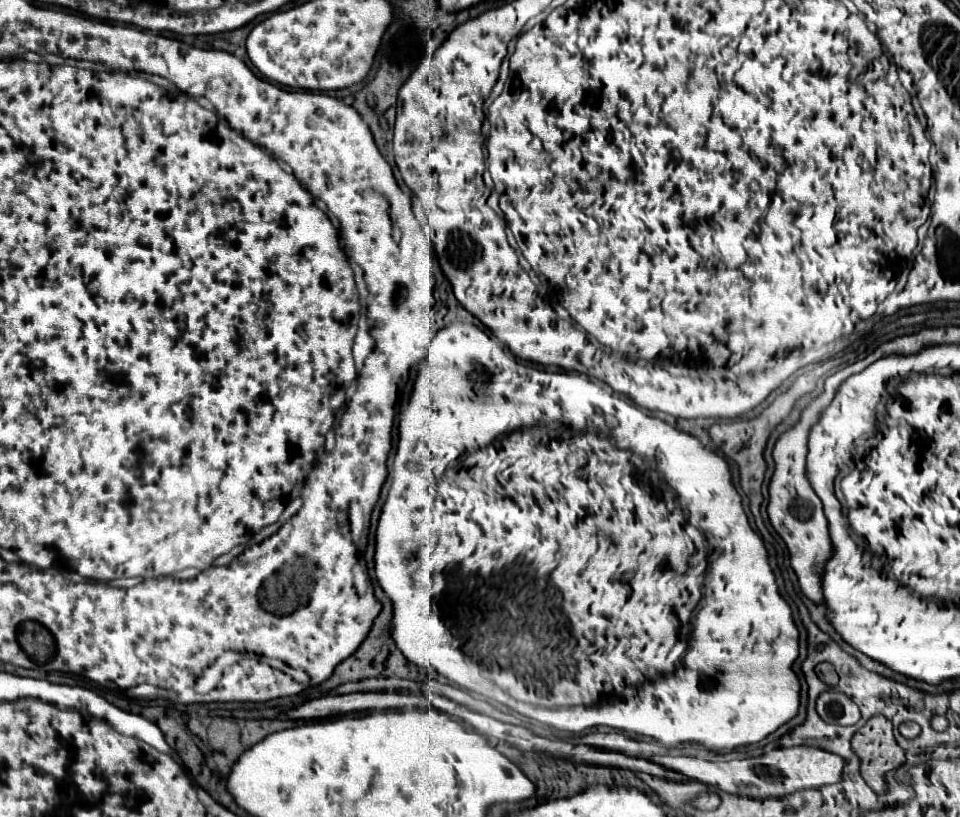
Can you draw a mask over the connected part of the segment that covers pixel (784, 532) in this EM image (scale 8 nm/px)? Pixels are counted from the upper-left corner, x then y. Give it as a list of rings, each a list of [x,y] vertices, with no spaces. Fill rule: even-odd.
[[[837,373],[831,375],[825,381],[823,395],[813,399],[813,403],[803,411],[801,421],[779,437],[779,441],[773,449],[775,473],[773,473],[773,479],[769,485],[767,513],[769,513],[771,525],[787,543],[787,549],[791,553],[791,567],[795,569],[795,573],[799,577],[801,591],[821,607],[825,607],[821,577],[823,577],[823,567],[827,565],[827,559],[831,559],[831,537],[829,537],[829,525],[827,525],[827,517],[823,513],[821,499],[815,495],[815,491],[807,479],[807,469],[805,469],[807,431],[811,431],[811,423],[815,423],[815,419],[819,419],[821,411],[827,409],[827,403],[831,403],[831,399],[835,397],[835,391],[841,387],[841,383],[845,379],[847,377],[837,377]]]

